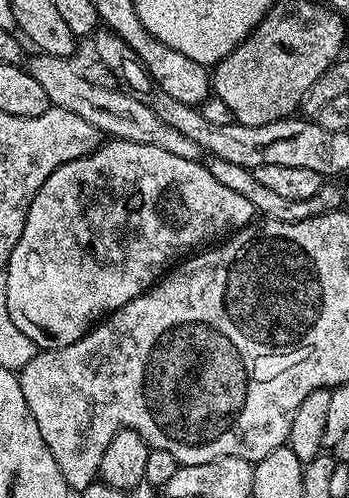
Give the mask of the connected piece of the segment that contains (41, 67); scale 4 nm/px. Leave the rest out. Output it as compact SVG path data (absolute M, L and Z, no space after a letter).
M36 52L35 58L29 61L29 71L37 83L49 95L52 106L56 109L73 111L73 115L81 115L85 123L93 123L100 133L111 139L132 141L149 147L161 147L161 151L169 151L169 155L178 155L180 159L199 161L201 150L193 139L183 135L169 123L164 123L154 111L149 111L145 103L141 103L132 93L128 93L118 87L93 87L89 79L85 79L82 68L74 65L67 57L58 57L48 53Z

